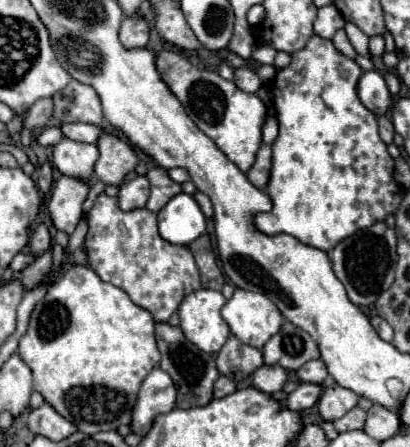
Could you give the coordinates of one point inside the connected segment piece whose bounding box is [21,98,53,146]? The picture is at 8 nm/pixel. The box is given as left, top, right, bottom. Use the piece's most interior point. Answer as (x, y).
(40, 114)

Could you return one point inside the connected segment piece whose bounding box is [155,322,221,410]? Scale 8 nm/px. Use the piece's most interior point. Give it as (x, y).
(194, 372)

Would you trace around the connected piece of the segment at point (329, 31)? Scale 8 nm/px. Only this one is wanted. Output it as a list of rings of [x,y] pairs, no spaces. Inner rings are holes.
[[[329,4],[329,6],[323,6],[319,8],[319,14],[317,14],[317,20],[313,24],[313,32],[321,38],[327,38],[331,40],[333,34],[345,26],[345,20],[341,16],[341,12],[335,8],[335,4]]]

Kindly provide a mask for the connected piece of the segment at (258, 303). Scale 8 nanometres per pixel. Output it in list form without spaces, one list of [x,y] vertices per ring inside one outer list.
[[[235,288],[235,294],[221,308],[221,316],[227,322],[227,326],[231,328],[231,334],[235,334],[243,344],[249,344],[255,348],[263,348],[267,344],[267,340],[281,330],[281,324],[283,324],[283,314],[265,294],[249,292],[243,288]]]

